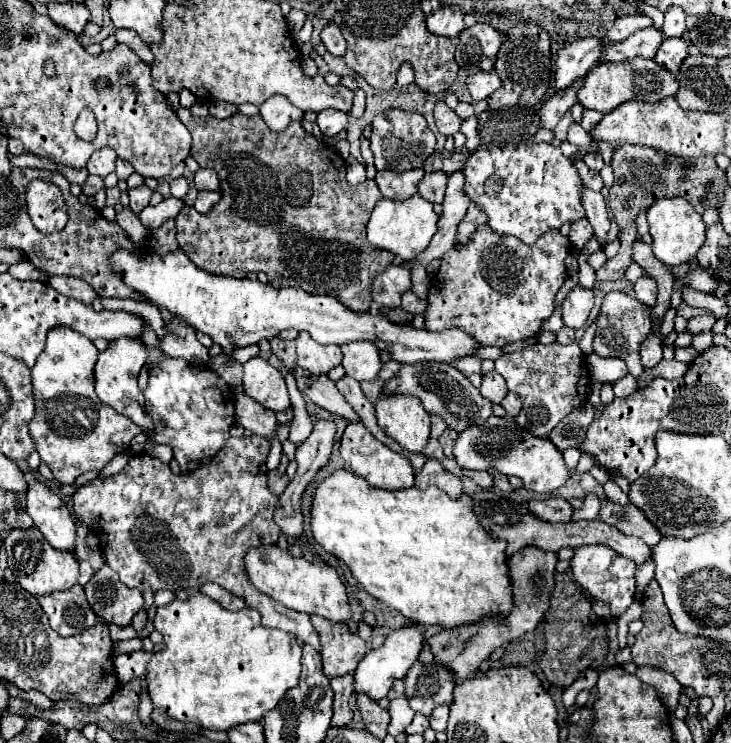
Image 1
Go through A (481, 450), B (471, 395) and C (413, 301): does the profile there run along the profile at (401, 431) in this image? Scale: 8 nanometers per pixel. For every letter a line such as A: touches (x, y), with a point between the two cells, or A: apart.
A: apart
B: touches (409, 395)
C: apart

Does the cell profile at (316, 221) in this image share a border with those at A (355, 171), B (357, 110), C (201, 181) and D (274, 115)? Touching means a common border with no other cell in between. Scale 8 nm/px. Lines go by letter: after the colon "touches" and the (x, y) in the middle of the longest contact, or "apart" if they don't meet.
A: touches (347, 180)
B: apart
C: touches (216, 174)
D: touches (272, 129)

